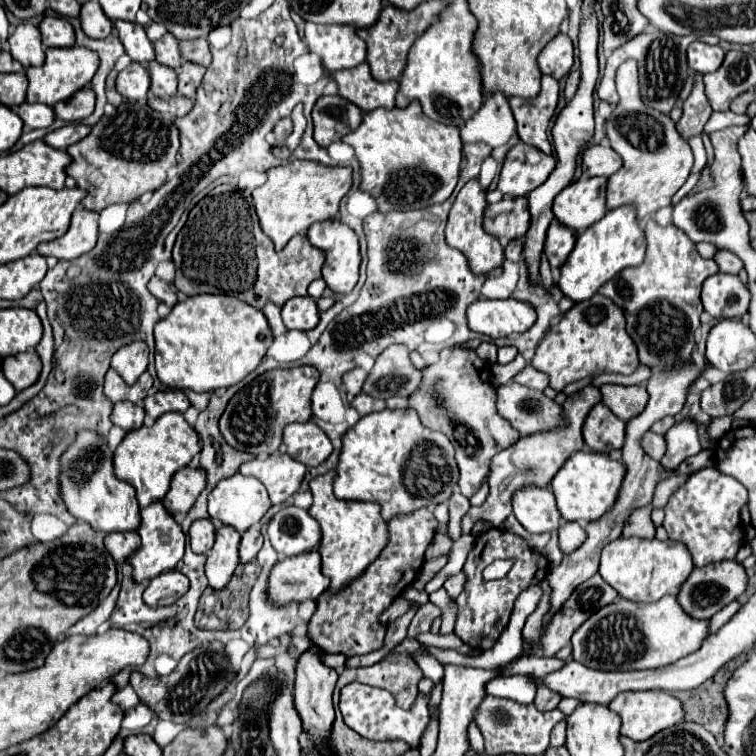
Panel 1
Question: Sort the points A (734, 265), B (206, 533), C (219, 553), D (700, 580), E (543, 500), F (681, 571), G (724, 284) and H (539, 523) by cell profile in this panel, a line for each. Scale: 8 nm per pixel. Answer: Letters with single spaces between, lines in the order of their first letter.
A
B
C
D
E H
F
G

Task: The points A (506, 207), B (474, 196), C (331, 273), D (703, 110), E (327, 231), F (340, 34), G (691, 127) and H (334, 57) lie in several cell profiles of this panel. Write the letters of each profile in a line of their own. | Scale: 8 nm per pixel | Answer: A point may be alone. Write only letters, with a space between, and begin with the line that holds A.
A
B
C E
D G
F H

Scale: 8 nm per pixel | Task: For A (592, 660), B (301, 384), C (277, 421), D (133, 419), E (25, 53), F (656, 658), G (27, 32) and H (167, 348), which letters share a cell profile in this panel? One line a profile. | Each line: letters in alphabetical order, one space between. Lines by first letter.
A F
B C
D
E G
H

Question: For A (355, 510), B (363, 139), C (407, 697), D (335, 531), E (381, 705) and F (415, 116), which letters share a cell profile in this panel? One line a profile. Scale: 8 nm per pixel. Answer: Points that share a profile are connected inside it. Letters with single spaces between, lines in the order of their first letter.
A D
B F
C
E

